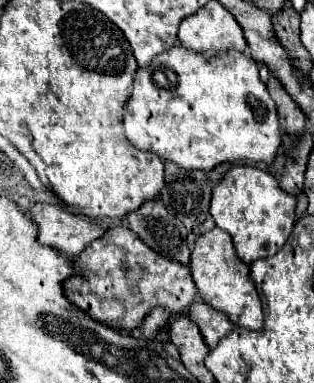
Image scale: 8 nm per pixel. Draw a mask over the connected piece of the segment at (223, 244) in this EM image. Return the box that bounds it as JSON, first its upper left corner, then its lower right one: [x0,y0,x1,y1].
[190,227,264,331]

